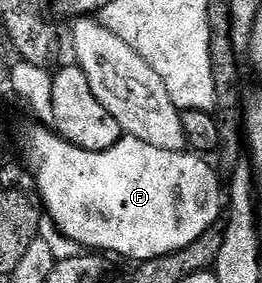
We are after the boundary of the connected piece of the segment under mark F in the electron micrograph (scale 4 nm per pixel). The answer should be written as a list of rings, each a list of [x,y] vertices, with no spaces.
[[[32,123],[23,125],[17,132],[17,144],[25,155],[23,164],[33,176],[37,175],[37,192],[48,219],[82,249],[138,256],[136,259],[141,262],[154,260],[191,246],[191,242],[216,225],[213,223],[217,219],[222,219],[223,184],[221,188],[222,181],[214,165],[205,161],[208,159],[189,150],[159,150],[159,146],[147,146],[147,142],[127,135],[122,135],[120,142],[107,150],[88,152],[61,139],[44,123]]]

